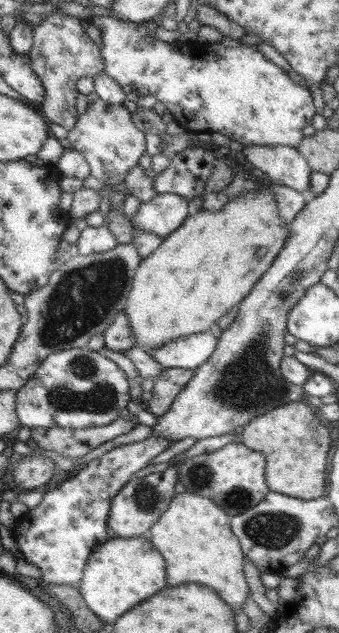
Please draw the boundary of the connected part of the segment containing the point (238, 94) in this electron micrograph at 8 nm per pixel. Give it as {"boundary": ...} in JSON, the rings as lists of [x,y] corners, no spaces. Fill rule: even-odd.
{"boundary":[[[97,16],[92,17],[92,25],[95,27],[97,32],[101,32],[101,44],[100,50],[103,56],[103,61],[105,61],[105,68],[102,71],[108,74],[115,82],[118,82],[122,87],[129,84],[136,89],[145,88],[149,90],[149,94],[156,97],[159,102],[163,102],[165,108],[167,108],[167,113],[171,114],[172,120],[174,120],[178,125],[186,129],[187,132],[198,133],[218,133],[224,135],[229,140],[237,140],[243,145],[257,145],[257,146],[288,146],[296,148],[300,142],[303,140],[304,134],[303,129],[311,125],[311,120],[313,119],[313,106],[312,97],[309,89],[304,84],[298,82],[293,74],[283,71],[279,66],[276,66],[271,60],[268,60],[259,53],[252,46],[241,44],[238,41],[231,42],[228,41],[225,36],[224,40],[221,42],[213,43],[197,43],[196,41],[183,41],[183,42],[161,42],[161,40],[155,40],[155,35],[150,32],[145,24],[133,23],[130,21],[121,21],[116,18],[110,18],[107,16]]]}

